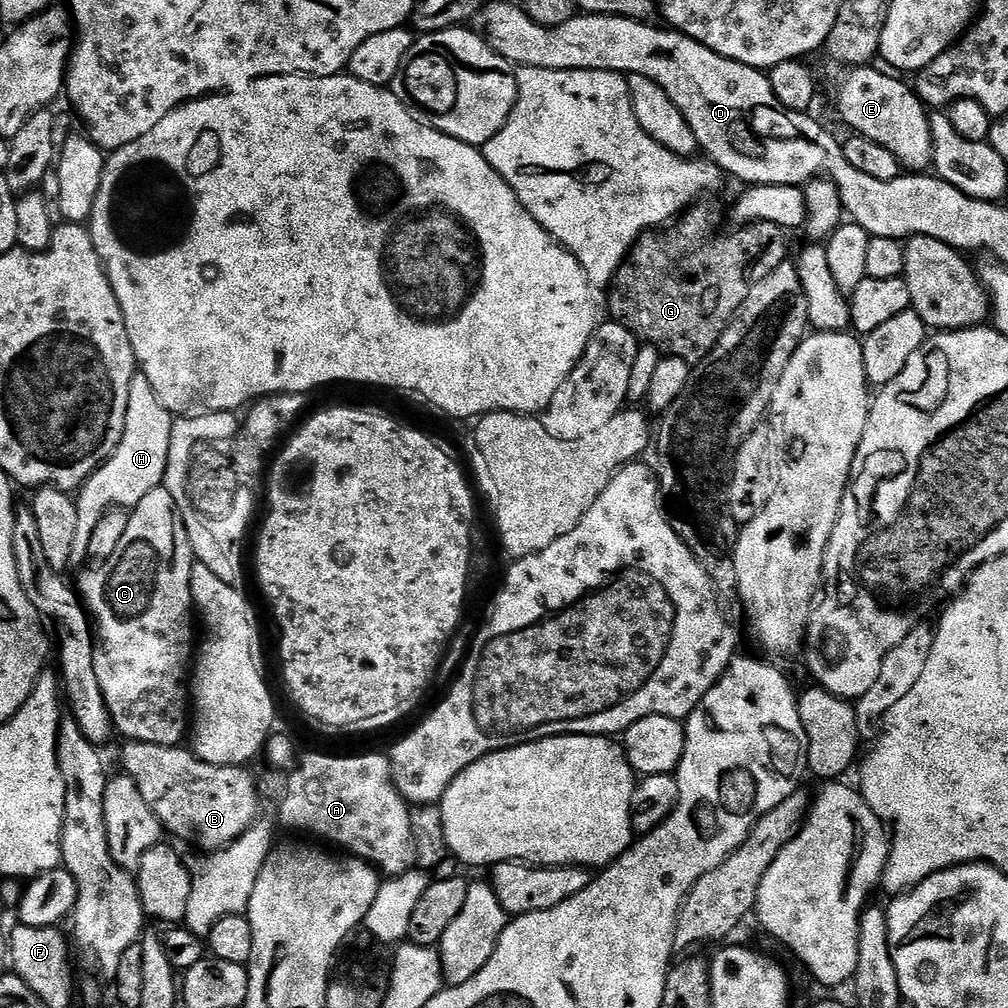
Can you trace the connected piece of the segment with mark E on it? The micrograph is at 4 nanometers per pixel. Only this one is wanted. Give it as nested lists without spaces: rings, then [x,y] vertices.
[[[856,66],[844,80],[836,106],[840,116],[858,136],[865,136],[878,146],[886,146],[909,173],[924,174],[933,167],[934,142],[929,109],[923,100],[895,75],[879,72],[876,66]]]

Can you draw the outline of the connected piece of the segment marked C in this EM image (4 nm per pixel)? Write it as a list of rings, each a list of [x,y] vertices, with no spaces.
[[[161,486],[150,490],[150,494],[131,509],[126,534],[122,535],[113,556],[102,566],[85,567],[80,576],[78,595],[94,625],[94,636],[98,641],[94,654],[98,686],[102,686],[115,731],[128,740],[174,748],[183,745],[189,735],[190,669],[194,664],[194,605],[190,590],[193,563],[182,514],[178,514],[174,498],[170,498]]]

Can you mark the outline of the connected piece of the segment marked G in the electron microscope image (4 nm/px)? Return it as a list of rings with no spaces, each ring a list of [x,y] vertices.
[[[704,203],[693,204],[671,226],[645,232],[616,272],[607,293],[608,308],[615,323],[635,332],[643,343],[654,345],[664,356],[682,358],[693,366],[701,364],[716,349],[722,334],[740,315],[746,298],[750,298],[750,290],[770,278],[789,259],[789,233],[785,229],[757,222],[741,227],[740,236],[716,236],[720,216],[714,205]]]

